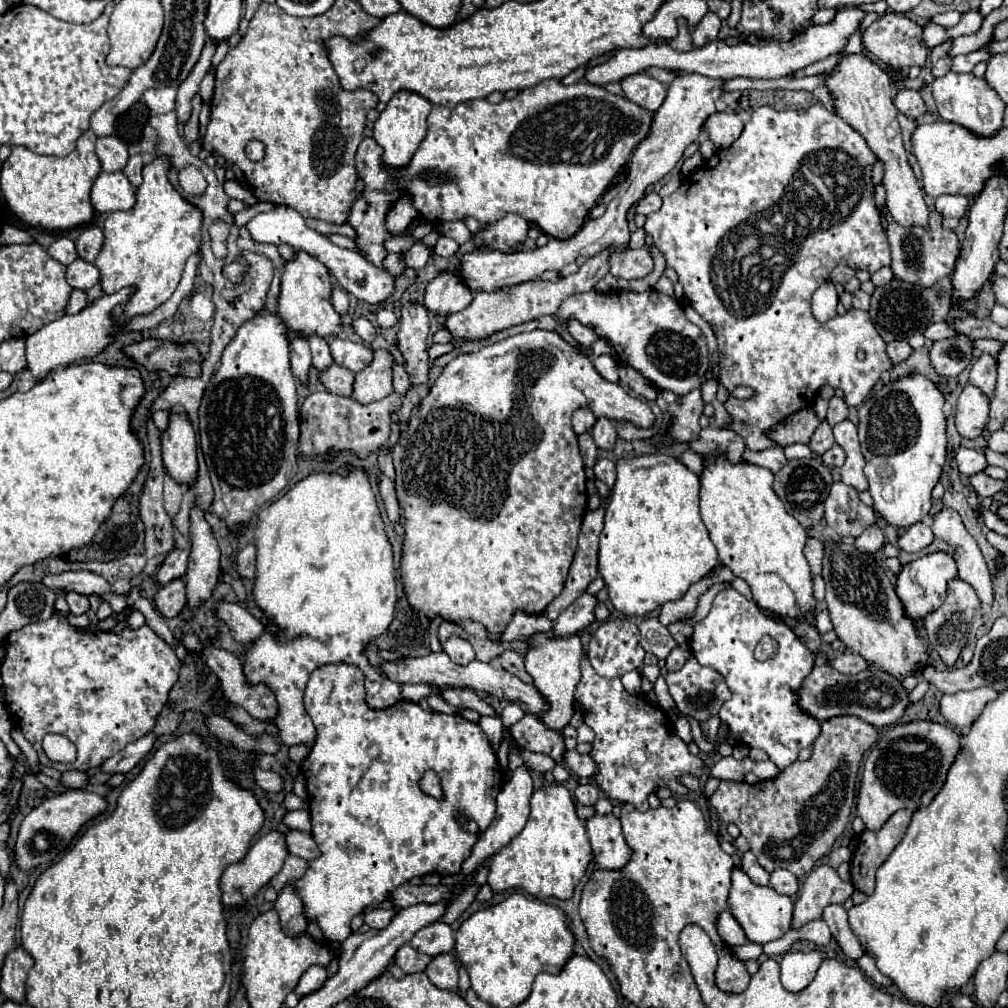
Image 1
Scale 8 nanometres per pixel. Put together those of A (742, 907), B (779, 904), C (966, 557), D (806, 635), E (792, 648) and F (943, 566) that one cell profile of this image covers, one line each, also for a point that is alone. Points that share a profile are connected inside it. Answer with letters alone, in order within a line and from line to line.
A B
C
D
E
F

